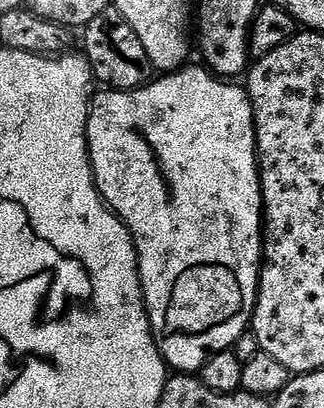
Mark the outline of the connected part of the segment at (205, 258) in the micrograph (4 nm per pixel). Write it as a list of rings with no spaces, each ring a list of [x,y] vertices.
[[[188,64],[182,70],[164,73],[159,79],[156,77],[135,90],[100,89],[100,94],[98,91],[92,97],[91,114],[87,117],[87,155],[91,157],[95,186],[111,211],[127,226],[127,231],[135,242],[135,256],[139,260],[139,283],[143,285],[143,301],[159,354],[172,371],[190,375],[198,372],[205,360],[209,360],[209,356],[232,349],[236,345],[234,342],[243,333],[248,333],[251,317],[255,315],[255,299],[259,297],[259,271],[263,262],[263,190],[259,187],[255,113],[251,107],[251,98],[242,85],[232,84],[212,74],[202,65],[199,66]]]

